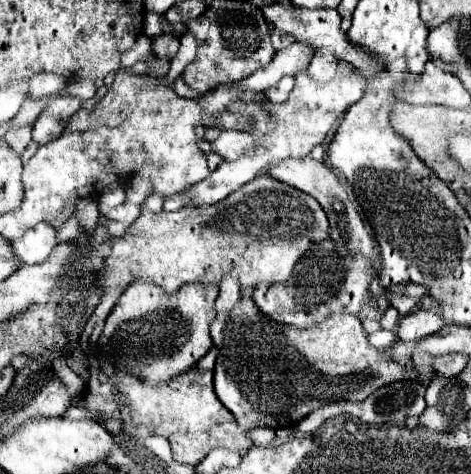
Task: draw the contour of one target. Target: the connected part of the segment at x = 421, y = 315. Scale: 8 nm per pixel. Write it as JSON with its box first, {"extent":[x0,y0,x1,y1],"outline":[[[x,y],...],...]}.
{"extent":[397,309,447,341],"outline":[[[419,309],[415,313],[401,317],[397,335],[401,341],[417,341],[427,335],[439,333],[443,327],[447,327],[447,323],[445,323],[445,319],[441,319],[441,315],[437,311]]]}

